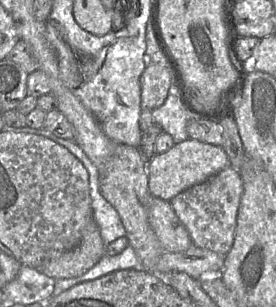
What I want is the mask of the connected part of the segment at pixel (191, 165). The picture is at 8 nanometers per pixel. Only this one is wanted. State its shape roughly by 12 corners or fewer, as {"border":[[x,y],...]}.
{"border":[[188,139],[147,163],[152,196],[170,202],[230,166],[222,147]]}

